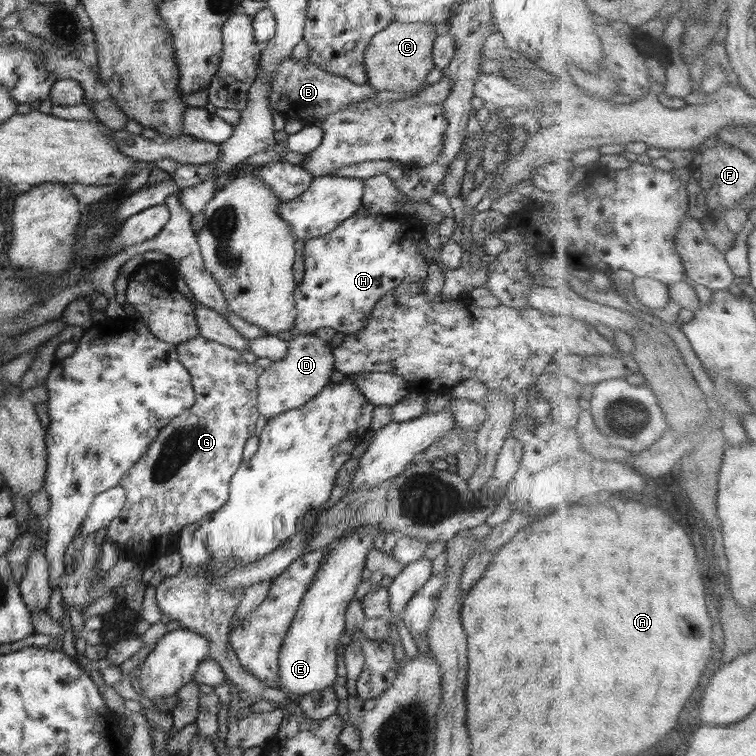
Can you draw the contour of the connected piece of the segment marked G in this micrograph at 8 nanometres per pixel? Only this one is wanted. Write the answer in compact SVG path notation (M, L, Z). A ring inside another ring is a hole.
M200 335L177 344L176 350L178 360L191 374L194 405L161 428L142 458L127 472L121 485L127 487L128 497L120 514L106 528L108 545L121 548L135 562L139 558L150 558L152 542L164 542L164 538L178 534L186 525L194 524L222 508L229 497L232 475L242 464L244 444L254 434L256 422L261 416L257 406L257 380L264 368L246 363L237 350Z

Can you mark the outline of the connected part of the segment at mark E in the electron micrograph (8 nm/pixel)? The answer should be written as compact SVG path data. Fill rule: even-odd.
M368 526L344 537L336 548L331 548L322 559L312 584L306 589L298 612L286 632L278 658L278 676L281 688L286 694L298 694L299 698L333 685L337 672L338 654L336 646L343 636L345 613L348 604L354 600L358 585L362 582L362 569L366 554L382 533L377 526Z

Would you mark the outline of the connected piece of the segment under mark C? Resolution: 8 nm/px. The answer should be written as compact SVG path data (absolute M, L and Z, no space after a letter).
M391 22L375 34L366 47L364 66L370 83L376 91L392 91L399 97L408 97L426 83L426 76L435 67L433 44L437 37L435 25L428 23Z

